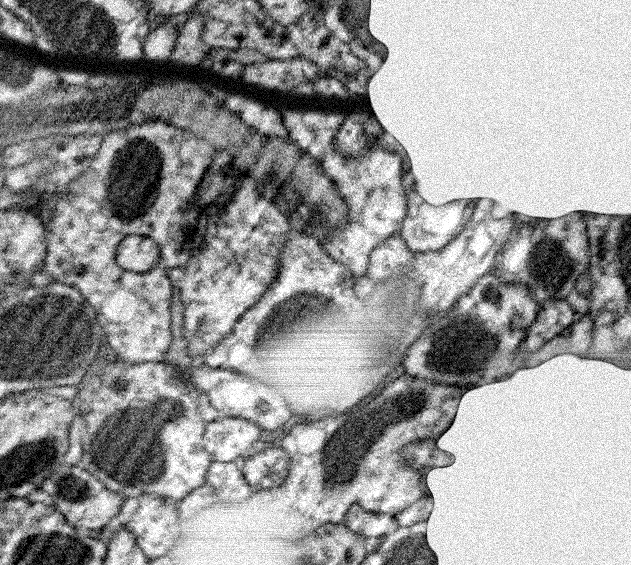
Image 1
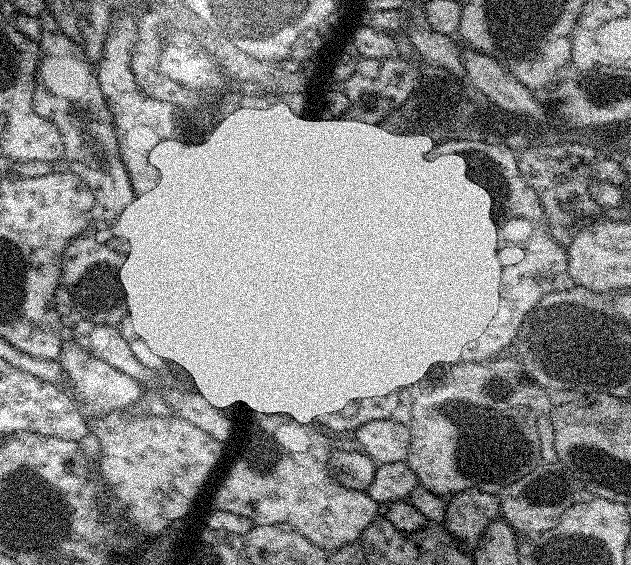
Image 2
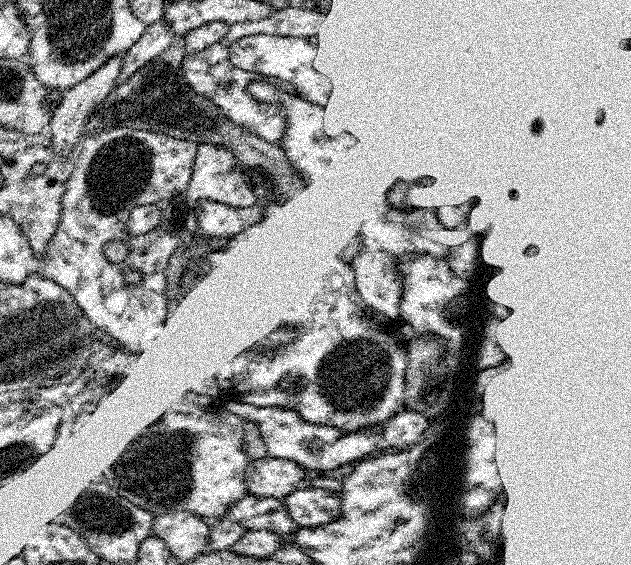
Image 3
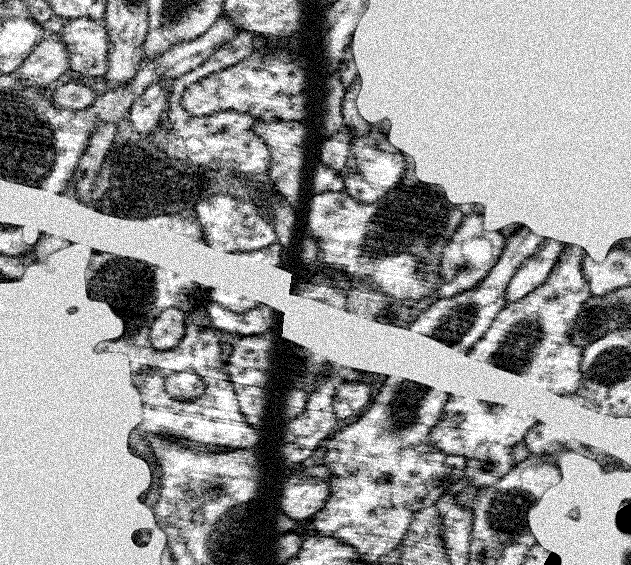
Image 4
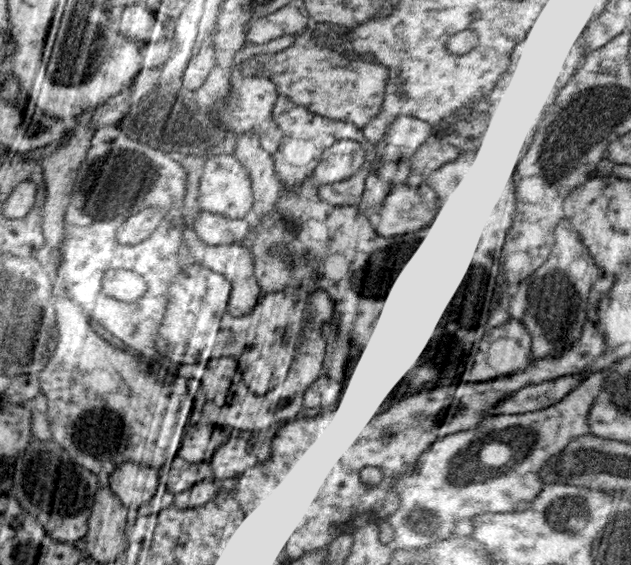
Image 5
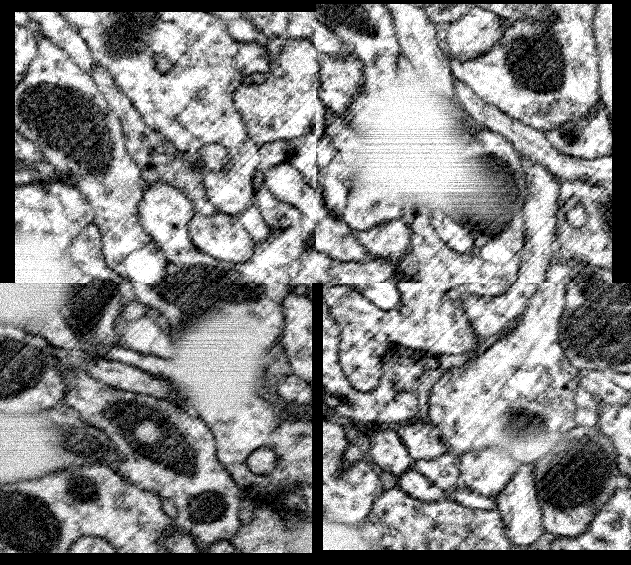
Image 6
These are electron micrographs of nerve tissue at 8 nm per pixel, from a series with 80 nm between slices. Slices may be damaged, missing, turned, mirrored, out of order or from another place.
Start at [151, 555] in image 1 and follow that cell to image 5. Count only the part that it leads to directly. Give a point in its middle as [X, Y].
[133, 485]

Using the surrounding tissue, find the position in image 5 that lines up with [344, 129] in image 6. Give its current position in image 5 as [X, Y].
[255, 119]

